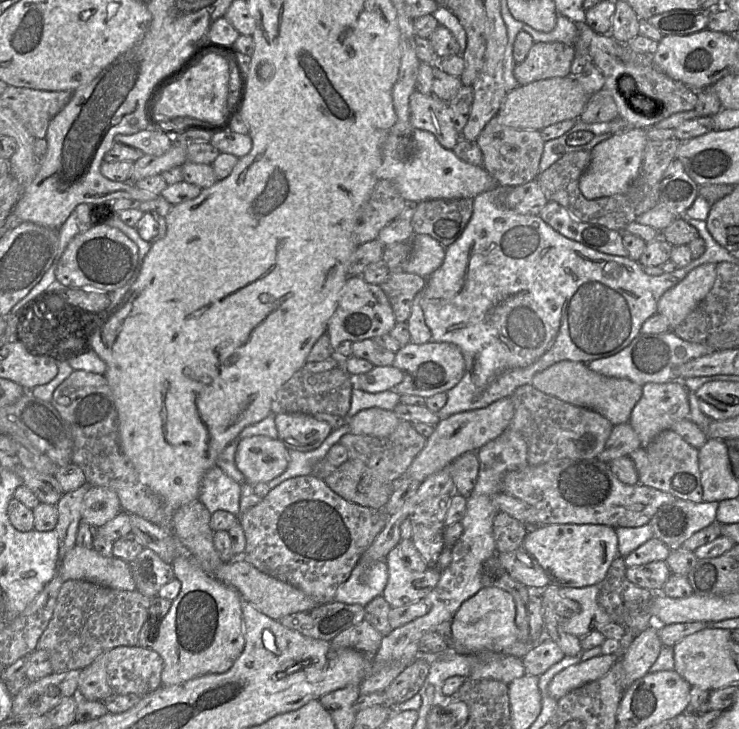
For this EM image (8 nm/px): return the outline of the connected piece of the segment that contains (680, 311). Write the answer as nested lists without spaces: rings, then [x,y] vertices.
[[[718,263],[702,264],[667,290],[658,302],[658,313],[665,316],[673,331],[702,301],[714,285]]]

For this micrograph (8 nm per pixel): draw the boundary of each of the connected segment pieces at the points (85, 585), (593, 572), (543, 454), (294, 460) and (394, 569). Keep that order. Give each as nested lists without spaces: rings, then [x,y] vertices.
[[[85,580],[66,581],[59,591],[53,615],[38,641],[37,649],[49,653],[53,673],[83,670],[108,650],[120,646],[137,646],[144,623],[147,621],[153,626],[154,620],[149,619],[150,601],[137,590],[116,590]]]
[[[552,524],[533,527],[524,539],[523,547],[538,561],[548,575],[550,584],[560,588],[599,585],[604,580],[613,560],[619,555],[615,528],[597,524]]]
[[[531,384],[518,387],[510,397],[514,416],[508,429],[520,433],[524,438],[529,465],[541,465],[558,459],[597,458],[614,427],[598,412],[562,401]]]
[[[346,419],[346,423],[334,429],[318,448],[311,451],[288,450],[289,462],[286,470],[265,485],[265,492],[290,478],[311,474],[314,464],[321,459],[326,459],[329,449],[347,433],[350,433],[350,428]]]
[[[398,545],[389,552],[386,562],[388,582],[382,595],[392,608],[425,599],[441,578],[441,571],[437,567],[429,567],[423,572],[407,568]]]

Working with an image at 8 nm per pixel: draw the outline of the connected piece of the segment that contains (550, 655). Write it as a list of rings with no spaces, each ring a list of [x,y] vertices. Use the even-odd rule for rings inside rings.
[[[543,637],[542,641],[523,657],[525,673],[540,677],[564,656],[561,648],[552,639]]]

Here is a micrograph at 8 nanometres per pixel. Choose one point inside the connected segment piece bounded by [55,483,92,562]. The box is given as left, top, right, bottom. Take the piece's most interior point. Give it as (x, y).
(69, 507)

